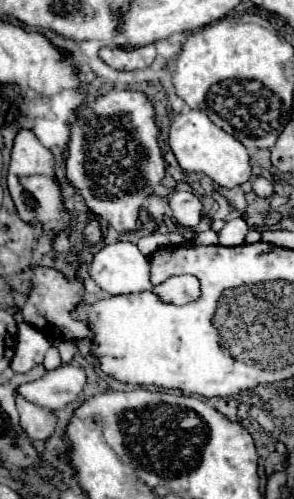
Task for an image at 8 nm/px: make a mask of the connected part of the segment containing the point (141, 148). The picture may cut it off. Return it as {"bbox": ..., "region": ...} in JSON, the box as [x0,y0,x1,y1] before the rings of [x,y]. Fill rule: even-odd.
{"bbox":[66,91,164,233],"region":[[[108,91],[98,99],[90,99],[88,105],[80,111],[80,117],[70,125],[68,141],[68,159],[66,175],[72,185],[86,199],[94,215],[108,221],[118,233],[134,231],[138,221],[138,211],[144,205],[146,197],[156,191],[164,177],[164,157],[158,147],[158,127],[154,123],[154,107],[144,93],[138,91]]]}

